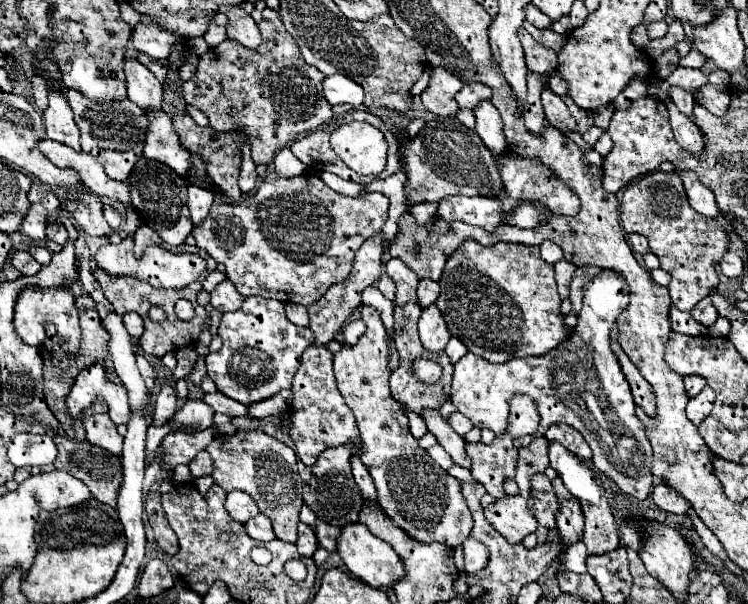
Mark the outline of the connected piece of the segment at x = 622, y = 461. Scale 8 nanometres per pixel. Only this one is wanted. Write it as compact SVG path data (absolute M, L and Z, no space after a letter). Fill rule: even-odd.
M602 270L584 286L584 302L578 314L578 326L570 340L546 356L514 358L504 364L492 364L468 352L454 364L452 394L456 410L462 412L480 430L488 428L502 434L508 424L508 400L514 394L528 394L540 412L538 436L544 436L550 424L568 424L576 428L592 448L592 464L606 474L626 496L646 500L652 492L652 446L644 426L638 420L630 386L610 350L610 330L618 314L628 306L630 290L622 274Z

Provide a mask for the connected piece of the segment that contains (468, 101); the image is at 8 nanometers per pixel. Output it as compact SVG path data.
M470 82L470 84L464 84L462 90L456 94L456 102L460 108L468 108L468 110L474 110L474 106L482 100L482 98L490 98L492 92L488 86L482 86L480 82Z

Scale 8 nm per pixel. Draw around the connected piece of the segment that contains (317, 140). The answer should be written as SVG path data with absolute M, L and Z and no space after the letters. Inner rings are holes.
M332 120L316 130L310 132L306 138L294 142L290 146L290 150L294 152L294 156L304 162L306 166L326 172L334 172L340 178L352 180L352 182L362 182L368 184L372 178L354 174L354 170L350 170L332 150L330 145L330 136L333 130L338 126L338 122Z

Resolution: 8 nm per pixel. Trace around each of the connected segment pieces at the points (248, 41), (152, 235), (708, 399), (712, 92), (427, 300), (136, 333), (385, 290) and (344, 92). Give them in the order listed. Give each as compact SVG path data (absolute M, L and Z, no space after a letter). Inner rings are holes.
M234 6L226 12L228 16L228 24L226 24L226 38L228 40L234 40L250 50L258 48L260 46L260 30L256 26L256 22L252 20L252 16L240 8L240 6Z
M140 226L140 228L136 230L136 236L134 236L134 256L140 258L140 256L144 254L144 248L146 248L146 246L152 246L152 244L162 246L162 238L158 238L158 234L156 234L152 228Z
M704 386L698 396L690 398L690 402L686 406L686 414L698 426L710 414L712 404L714 404L714 392L708 386Z
M706 84L702 88L698 88L694 92L694 100L704 106L708 112L712 112L714 116L722 116L728 110L730 104L730 96L724 88L714 88L714 84Z
M420 280L420 284L418 284L418 300L422 302L420 304L422 308L434 304L438 300L438 294L440 294L440 286L438 286L436 280Z
M128 312L128 314L124 314L122 318L124 318L124 326L126 326L126 330L130 332L130 336L140 338L142 332L144 332L144 322L142 322L142 318L140 318L136 312Z
M384 272L382 274L382 278L380 278L380 282L378 282L378 290L388 298L388 300L394 300L394 292L396 292L396 286L394 286L394 282L392 282L392 278Z
M326 76L324 78L324 98L330 102L330 106L336 104L350 104L354 108L362 106L364 90L354 80L344 76Z

